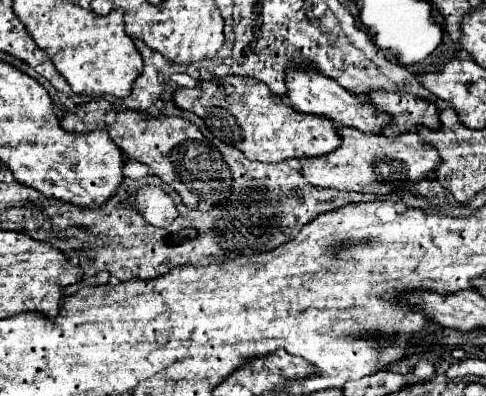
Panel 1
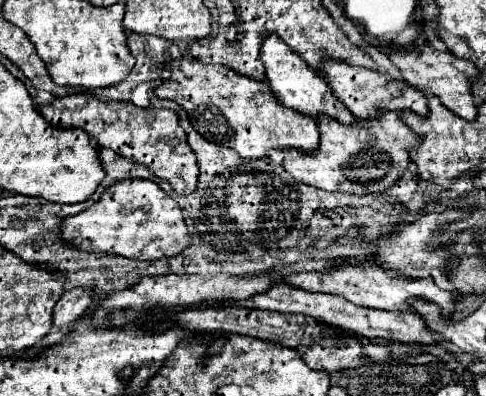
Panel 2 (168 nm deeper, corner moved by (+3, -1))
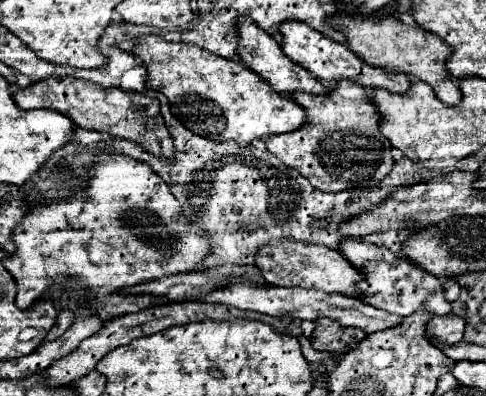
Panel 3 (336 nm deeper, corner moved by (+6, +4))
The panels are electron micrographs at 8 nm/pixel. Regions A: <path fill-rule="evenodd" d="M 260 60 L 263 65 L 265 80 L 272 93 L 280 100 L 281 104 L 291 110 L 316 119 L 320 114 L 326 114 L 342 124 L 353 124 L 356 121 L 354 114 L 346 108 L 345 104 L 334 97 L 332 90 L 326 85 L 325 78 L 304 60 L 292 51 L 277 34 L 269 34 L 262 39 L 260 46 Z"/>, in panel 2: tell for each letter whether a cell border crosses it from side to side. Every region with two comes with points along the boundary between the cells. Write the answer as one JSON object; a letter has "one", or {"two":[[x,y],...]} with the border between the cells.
{"A":"one"}

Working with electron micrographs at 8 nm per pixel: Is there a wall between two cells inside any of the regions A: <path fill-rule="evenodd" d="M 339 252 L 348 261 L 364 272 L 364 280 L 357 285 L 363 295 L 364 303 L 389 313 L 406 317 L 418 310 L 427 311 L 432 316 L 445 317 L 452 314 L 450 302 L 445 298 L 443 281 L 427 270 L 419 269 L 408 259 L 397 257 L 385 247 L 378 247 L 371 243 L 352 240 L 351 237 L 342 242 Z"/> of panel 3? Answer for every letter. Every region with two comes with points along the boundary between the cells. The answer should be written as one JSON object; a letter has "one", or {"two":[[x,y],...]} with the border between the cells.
{"A":"one"}

